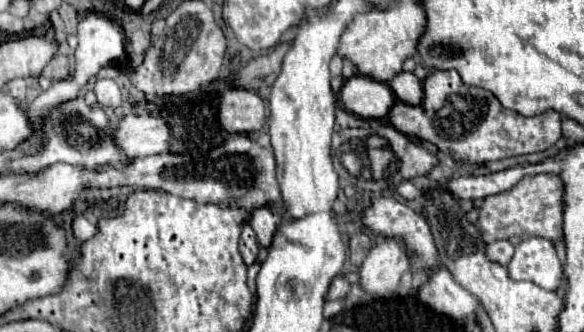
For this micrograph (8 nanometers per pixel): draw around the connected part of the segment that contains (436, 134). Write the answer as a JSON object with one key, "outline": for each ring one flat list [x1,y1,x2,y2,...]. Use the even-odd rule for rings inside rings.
{"outline":[[435,70,423,82,425,98,419,106,397,102,391,112,391,124,409,136,419,136,435,144,453,160,463,162,491,162,521,154,543,152,561,138,561,114,547,110,537,116,521,116,501,106,501,102,487,90,467,86,457,70]]}

